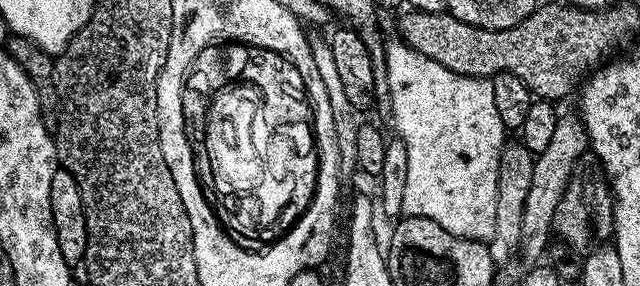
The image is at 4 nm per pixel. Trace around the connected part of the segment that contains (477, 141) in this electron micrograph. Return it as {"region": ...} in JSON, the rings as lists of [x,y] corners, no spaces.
{"region":[[[395,40],[396,42],[388,42],[386,46],[386,61],[388,64],[388,93],[390,95],[390,103],[392,102],[392,114],[396,117],[395,133],[406,144],[406,160],[408,167],[406,168],[406,176],[408,183],[404,189],[404,200],[407,209],[412,214],[417,214],[423,218],[434,220],[438,224],[442,224],[442,228],[446,228],[446,232],[450,232],[459,238],[474,238],[477,240],[491,239],[496,232],[496,197],[498,196],[498,172],[500,171],[500,154],[504,151],[506,145],[506,128],[502,124],[502,120],[498,117],[498,107],[494,104],[494,88],[491,81],[486,78],[471,78],[465,74],[455,74],[450,72],[442,64],[438,64],[434,60],[422,56],[417,50],[412,49],[403,40]]]}

